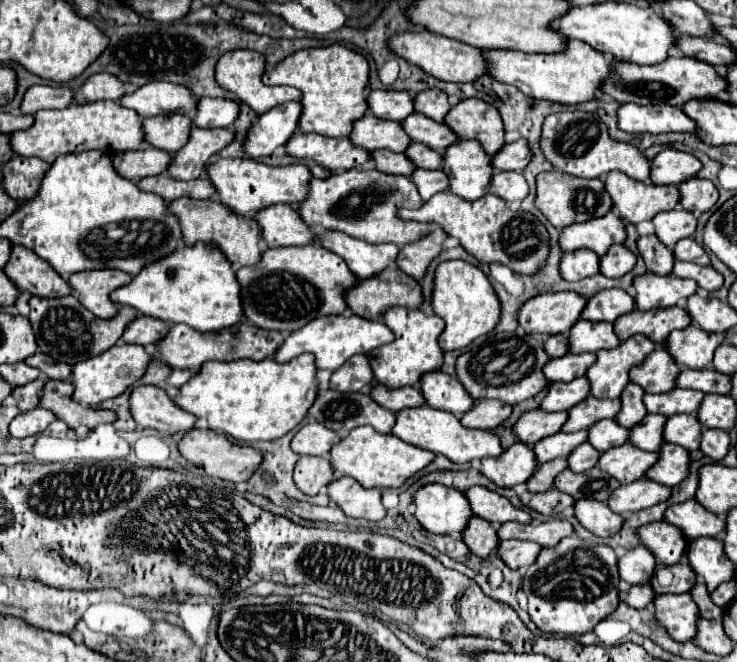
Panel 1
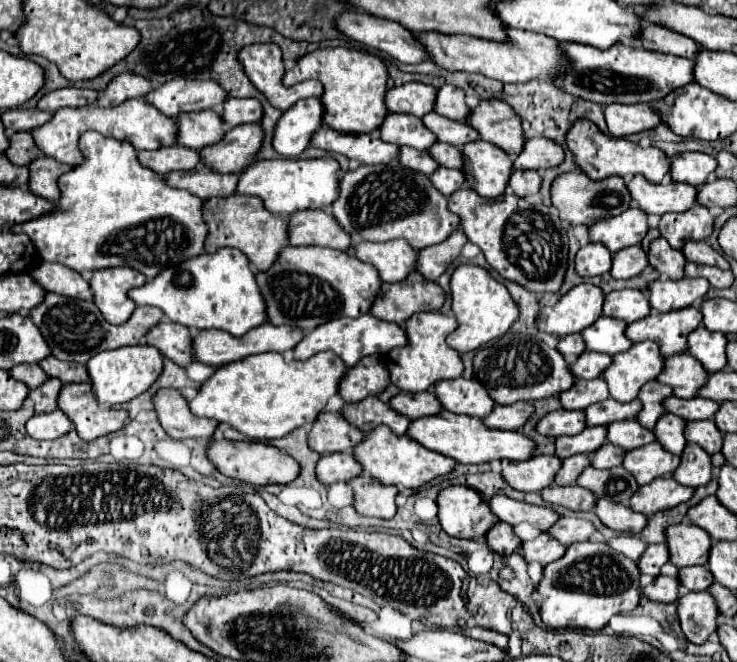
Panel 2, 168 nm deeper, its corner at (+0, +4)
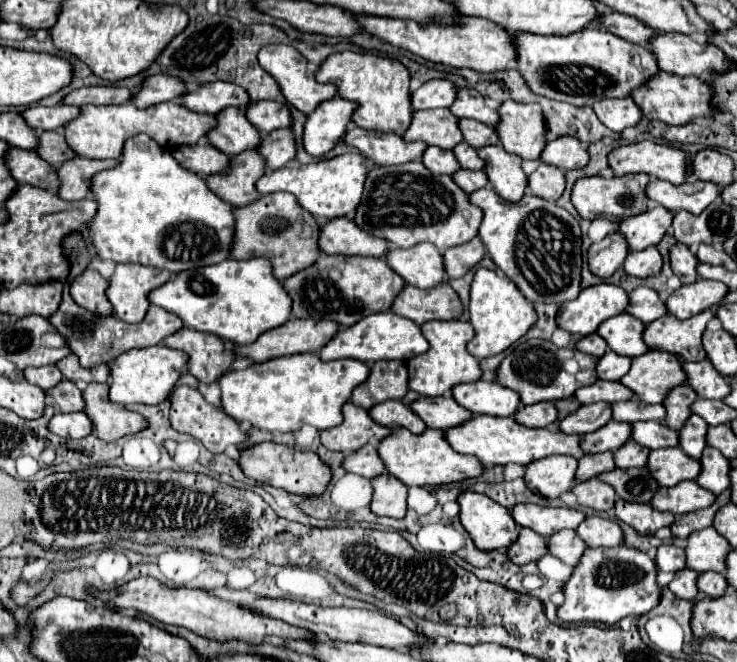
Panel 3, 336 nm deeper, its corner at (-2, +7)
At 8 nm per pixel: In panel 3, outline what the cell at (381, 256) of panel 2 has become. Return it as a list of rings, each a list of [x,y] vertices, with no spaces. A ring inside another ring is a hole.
[[[427,242],[415,244],[411,248],[389,248],[383,260],[407,284],[417,288],[433,288],[447,280],[441,252]]]

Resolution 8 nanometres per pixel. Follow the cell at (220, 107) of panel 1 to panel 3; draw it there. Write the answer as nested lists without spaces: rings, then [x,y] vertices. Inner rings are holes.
[[[271,100],[251,102],[245,108],[245,116],[263,134],[277,130],[277,128],[289,128],[289,124],[291,124],[289,108],[285,104],[271,102]]]

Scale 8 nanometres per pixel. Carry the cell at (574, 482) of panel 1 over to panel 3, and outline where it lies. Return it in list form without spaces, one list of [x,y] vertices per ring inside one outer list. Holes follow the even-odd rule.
[[[627,468],[611,470],[597,476],[601,482],[615,488],[615,494],[627,502],[649,502],[659,484],[651,478],[647,468]]]

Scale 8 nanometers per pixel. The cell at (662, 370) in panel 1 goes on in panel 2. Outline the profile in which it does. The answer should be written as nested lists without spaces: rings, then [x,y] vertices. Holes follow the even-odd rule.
[[[679,353],[679,355],[667,357],[665,369],[663,369],[661,377],[657,377],[659,383],[671,385],[675,395],[681,399],[697,397],[701,391],[701,385],[705,385],[707,379],[709,379],[709,373],[689,353]]]

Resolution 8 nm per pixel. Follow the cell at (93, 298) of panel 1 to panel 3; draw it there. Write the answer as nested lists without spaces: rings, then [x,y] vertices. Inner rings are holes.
[[[117,264],[109,278],[107,298],[113,304],[113,314],[123,322],[139,322],[147,312],[147,294],[171,278],[167,270],[155,270],[139,264]]]

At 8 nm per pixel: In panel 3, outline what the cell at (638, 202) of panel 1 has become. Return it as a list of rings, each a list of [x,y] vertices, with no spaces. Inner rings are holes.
[[[651,178],[645,188],[645,194],[649,200],[659,202],[671,212],[687,210],[691,214],[701,214],[705,206],[709,206],[719,196],[719,190],[713,182],[697,180],[697,182],[685,182],[675,186],[665,180]]]

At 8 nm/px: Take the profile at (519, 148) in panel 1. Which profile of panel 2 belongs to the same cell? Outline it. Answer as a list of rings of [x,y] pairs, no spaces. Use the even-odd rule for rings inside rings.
[[[539,137],[539,139],[527,139],[525,149],[521,155],[517,155],[513,167],[515,169],[549,169],[561,165],[565,159],[565,151],[561,145]]]

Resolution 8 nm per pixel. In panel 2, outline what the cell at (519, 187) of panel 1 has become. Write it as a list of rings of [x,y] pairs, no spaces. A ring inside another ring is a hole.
[[[513,171],[509,179],[509,187],[519,197],[537,195],[541,189],[541,175],[537,171]]]

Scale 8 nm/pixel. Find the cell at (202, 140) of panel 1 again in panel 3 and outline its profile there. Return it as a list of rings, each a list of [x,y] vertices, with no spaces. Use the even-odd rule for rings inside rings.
[[[281,128],[281,130],[273,130],[269,134],[263,134],[261,144],[255,150],[263,156],[267,172],[271,172],[271,170],[287,166],[293,160],[295,140],[293,140],[293,134],[289,128]]]

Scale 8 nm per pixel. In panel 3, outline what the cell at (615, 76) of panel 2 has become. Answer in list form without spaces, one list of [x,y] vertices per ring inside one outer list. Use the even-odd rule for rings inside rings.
[[[599,28],[571,34],[571,38],[517,34],[515,44],[519,46],[519,72],[527,78],[531,90],[539,96],[573,106],[593,106],[593,102],[605,98],[631,96],[633,90],[659,72],[657,58],[651,48],[631,44]]]

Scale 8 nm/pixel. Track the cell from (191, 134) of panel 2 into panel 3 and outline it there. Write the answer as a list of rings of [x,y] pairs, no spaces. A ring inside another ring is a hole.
[[[231,106],[223,108],[219,114],[215,114],[215,122],[215,128],[207,132],[207,140],[223,154],[231,156],[259,146],[261,134],[247,122],[243,110]]]

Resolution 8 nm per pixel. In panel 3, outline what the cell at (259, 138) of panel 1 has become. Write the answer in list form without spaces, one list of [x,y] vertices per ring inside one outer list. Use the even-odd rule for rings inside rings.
[[[335,96],[321,102],[313,112],[309,112],[303,126],[303,148],[307,154],[319,158],[329,152],[343,138],[353,110],[353,102]]]

